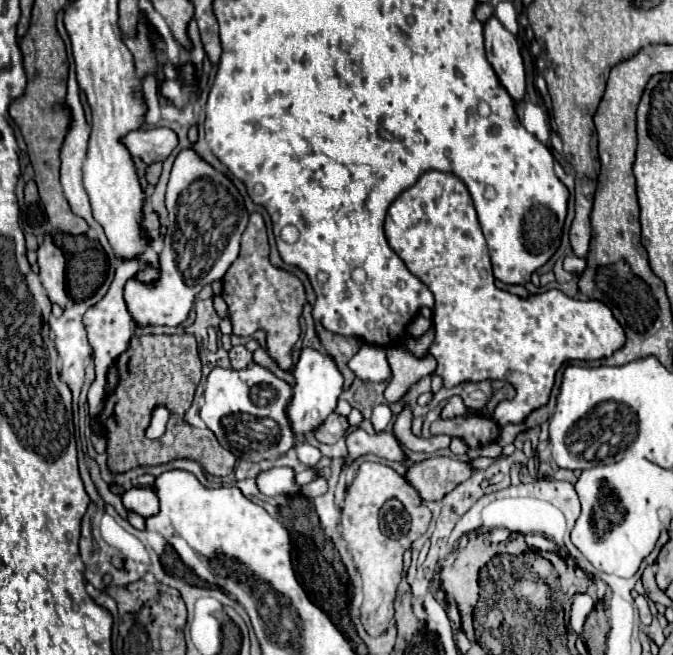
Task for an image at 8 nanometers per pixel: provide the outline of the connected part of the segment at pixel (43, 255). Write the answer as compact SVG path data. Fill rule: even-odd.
M47 235L45 243L39 245L39 277L43 281L45 293L51 303L57 303L65 309L69 297L65 291L65 257L63 251Z

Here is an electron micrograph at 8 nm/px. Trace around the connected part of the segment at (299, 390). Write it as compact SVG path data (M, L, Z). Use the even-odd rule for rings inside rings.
M303 349L299 363L295 367L295 387L293 395L287 407L287 419L295 433L295 441L301 443L307 435L311 435L319 425L325 423L325 419L335 411L337 397L343 391L343 377L335 365L335 361L315 349Z

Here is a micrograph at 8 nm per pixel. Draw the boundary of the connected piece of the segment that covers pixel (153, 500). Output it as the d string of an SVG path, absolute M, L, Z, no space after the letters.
M133 487L123 495L125 509L135 511L141 517L151 517L159 513L159 501L151 487Z

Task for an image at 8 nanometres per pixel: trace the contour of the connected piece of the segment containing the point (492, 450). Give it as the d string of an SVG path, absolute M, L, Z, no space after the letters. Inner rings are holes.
M497 443L479 447L479 449L469 449L469 457L499 457L501 455L501 447Z

